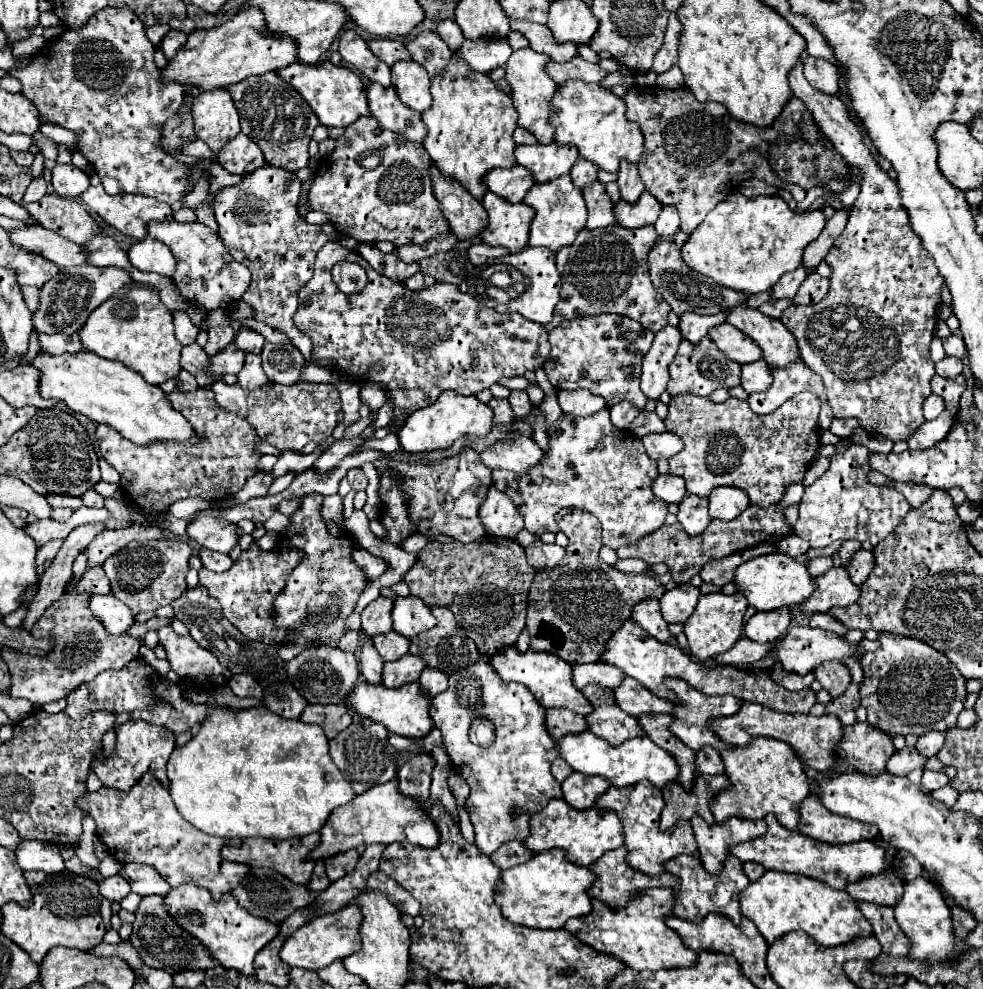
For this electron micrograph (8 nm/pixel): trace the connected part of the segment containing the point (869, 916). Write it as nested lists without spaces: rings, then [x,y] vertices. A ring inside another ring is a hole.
[[[858,902],[858,908],[864,914],[864,918],[872,924],[874,936],[882,944],[882,952],[888,956],[906,956],[910,942],[900,932],[900,928],[892,916],[892,910],[884,908],[880,904],[872,904],[872,902],[870,904]]]

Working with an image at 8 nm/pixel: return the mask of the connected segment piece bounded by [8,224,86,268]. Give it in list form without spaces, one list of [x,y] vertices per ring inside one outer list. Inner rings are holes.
[[[22,226],[22,228],[10,228],[10,240],[12,244],[20,244],[20,248],[44,256],[46,260],[58,264],[60,268],[70,268],[84,264],[86,256],[82,248],[70,240],[64,240],[52,230],[46,230],[42,226]]]

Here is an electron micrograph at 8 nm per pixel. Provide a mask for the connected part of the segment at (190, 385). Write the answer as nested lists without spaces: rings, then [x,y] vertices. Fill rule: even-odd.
[[[180,370],[178,380],[180,380],[180,392],[182,392],[182,390],[184,390],[184,392],[192,392],[192,390],[196,390],[196,388],[198,388],[196,378],[194,378],[192,374],[186,374],[184,370]]]

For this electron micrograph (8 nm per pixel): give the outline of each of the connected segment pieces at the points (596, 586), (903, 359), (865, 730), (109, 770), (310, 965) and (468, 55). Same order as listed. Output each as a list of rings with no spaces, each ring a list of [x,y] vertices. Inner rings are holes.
[[[562,508],[556,514],[556,522],[560,532],[564,532],[570,540],[566,548],[566,556],[554,570],[540,570],[530,586],[528,596],[528,616],[526,616],[526,630],[530,632],[530,650],[534,652],[550,652],[564,658],[568,664],[584,664],[584,662],[598,662],[602,660],[604,648],[612,634],[632,616],[632,608],[646,598],[662,598],[666,592],[664,584],[652,576],[640,574],[626,574],[616,570],[616,566],[606,564],[600,560],[598,552],[602,546],[600,540],[600,522],[596,516],[580,510],[580,508]]]
[[[802,62],[794,66],[788,80],[794,96],[806,104],[820,130],[834,142],[844,160],[862,170],[862,186],[856,202],[848,208],[844,232],[834,240],[826,256],[832,268],[828,294],[818,304],[790,304],[780,320],[794,334],[804,364],[822,376],[828,404],[836,418],[858,418],[860,426],[868,432],[882,434],[894,442],[906,440],[924,422],[922,404],[926,396],[932,394],[930,378],[936,372],[930,358],[930,342],[934,338],[936,312],[942,304],[940,288],[944,286],[944,278],[938,274],[932,256],[924,252],[920,238],[912,232],[906,208],[900,204],[896,182],[890,180],[870,156],[870,150],[862,142],[860,128],[850,120],[844,102],[838,96],[826,96],[812,88],[802,74]]]
[[[856,722],[844,728],[844,738],[840,742],[838,756],[848,758],[858,772],[878,776],[886,770],[888,756],[892,756],[894,744],[886,732],[880,732],[868,722]]]
[[[126,722],[116,728],[114,754],[104,758],[104,762],[94,762],[92,770],[102,780],[104,786],[124,790],[124,792],[128,792],[140,780],[140,776],[144,776],[146,772],[152,772],[160,780],[160,784],[164,788],[168,788],[166,764],[168,764],[168,758],[174,748],[176,748],[174,734],[168,728],[146,724],[146,722]]]
[[[348,904],[346,908],[340,908],[334,914],[324,914],[312,920],[310,924],[298,928],[292,936],[286,938],[280,958],[290,964],[292,968],[306,968],[306,970],[320,970],[332,964],[334,960],[344,960],[346,956],[352,956],[360,950],[360,924],[362,924],[362,912],[358,906]]]
[[[480,38],[476,42],[466,40],[462,44],[462,48],[458,50],[456,58],[464,60],[474,72],[490,72],[492,68],[504,66],[506,60],[510,58],[510,54],[512,54],[512,50],[506,40]]]

